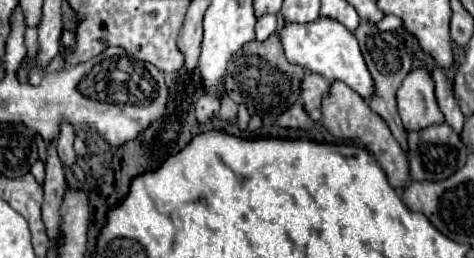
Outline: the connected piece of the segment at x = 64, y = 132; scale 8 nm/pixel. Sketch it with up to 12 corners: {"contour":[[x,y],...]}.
{"contour":[[69,125],[61,129],[57,155],[67,167],[77,163],[73,151],[75,131]]}

